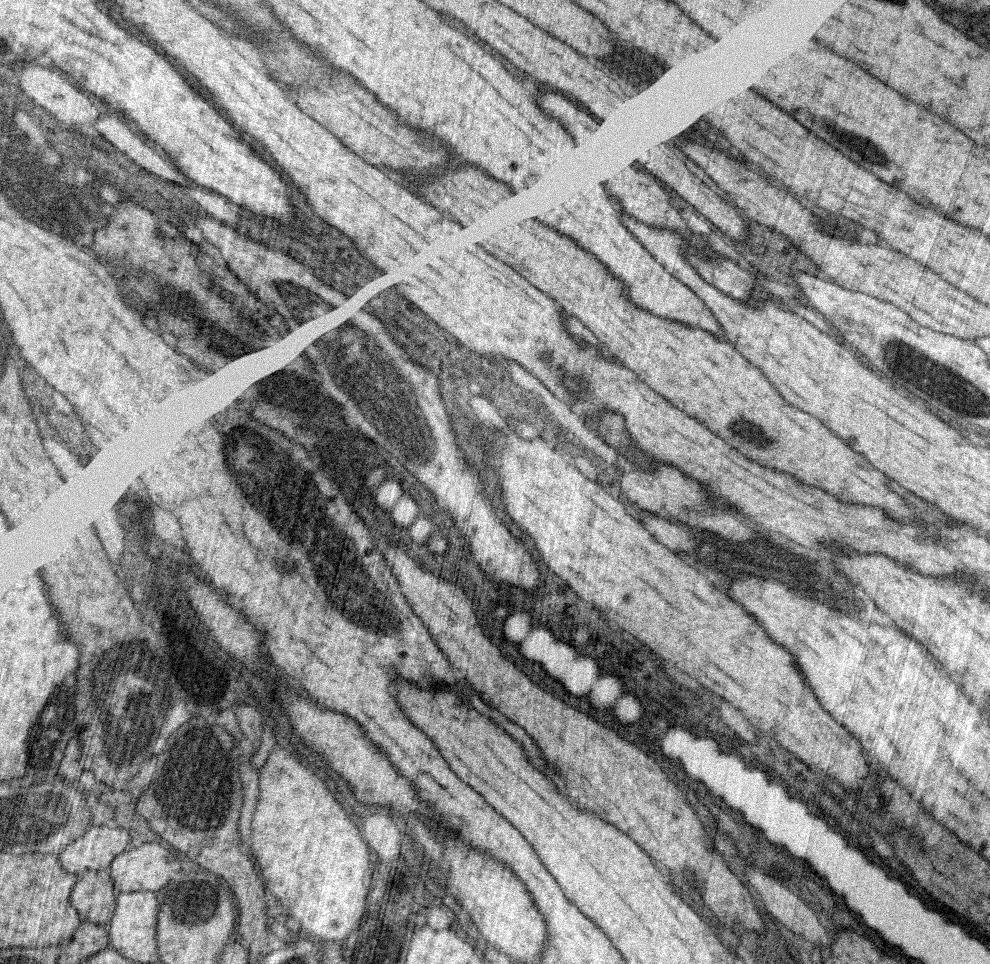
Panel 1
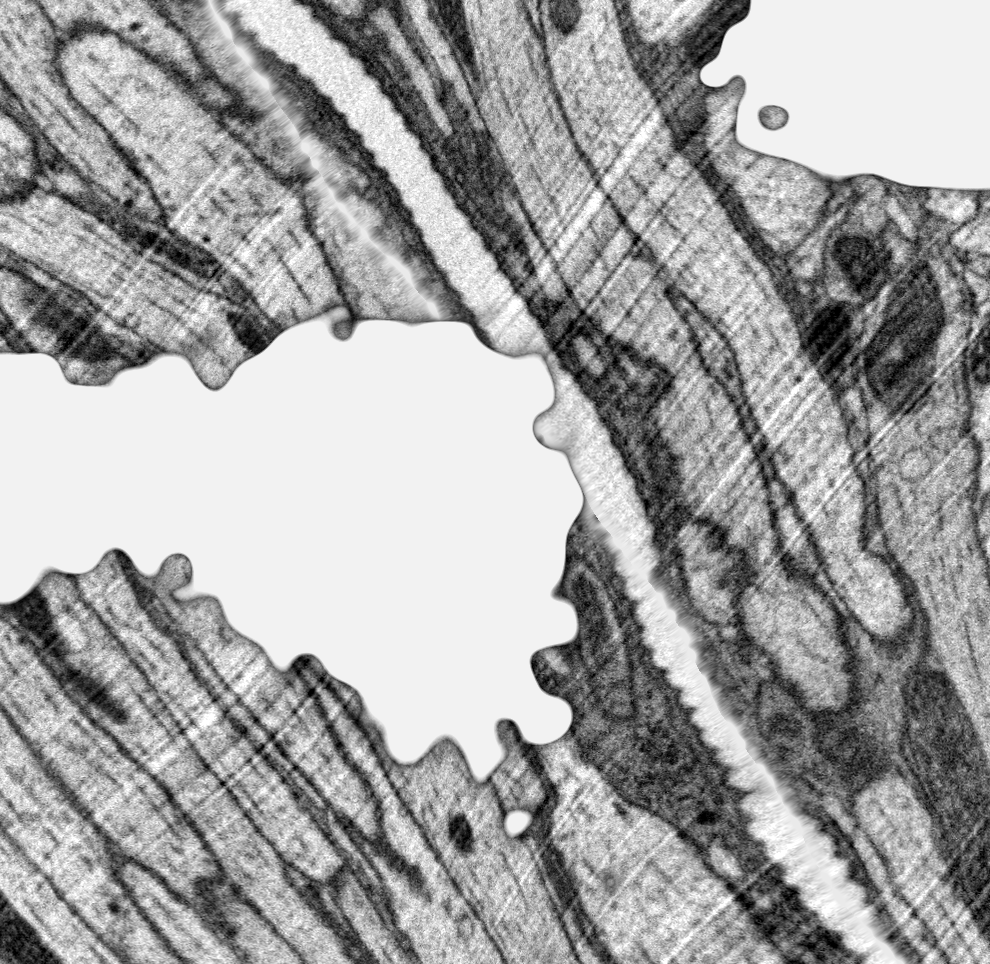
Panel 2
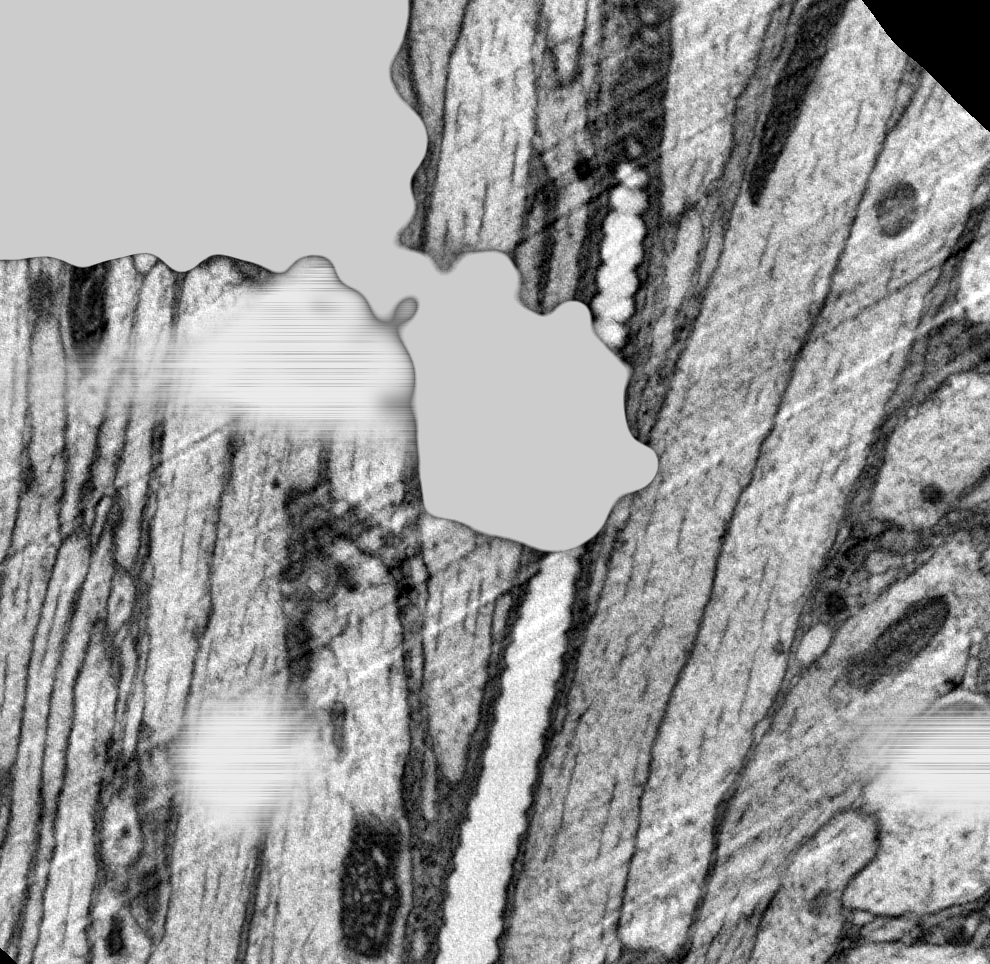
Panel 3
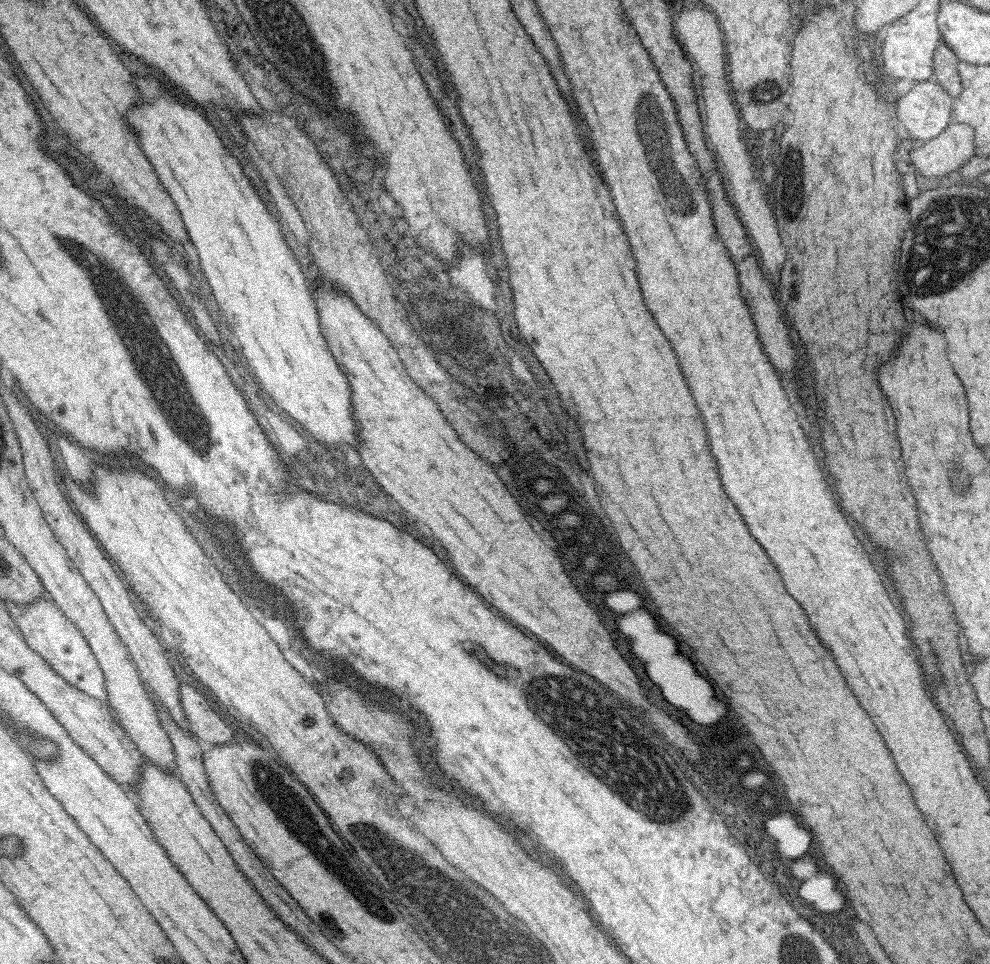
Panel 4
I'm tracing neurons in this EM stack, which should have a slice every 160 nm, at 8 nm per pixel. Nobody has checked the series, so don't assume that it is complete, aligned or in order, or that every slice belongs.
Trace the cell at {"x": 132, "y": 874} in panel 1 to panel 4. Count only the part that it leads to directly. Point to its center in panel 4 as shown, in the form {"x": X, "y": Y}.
{"x": 926, "y": 110}

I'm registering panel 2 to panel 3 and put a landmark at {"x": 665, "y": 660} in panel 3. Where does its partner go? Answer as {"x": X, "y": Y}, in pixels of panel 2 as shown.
{"x": 745, "y": 468}

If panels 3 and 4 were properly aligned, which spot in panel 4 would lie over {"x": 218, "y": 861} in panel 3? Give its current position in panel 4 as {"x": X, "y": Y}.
{"x": 522, "y": 864}

